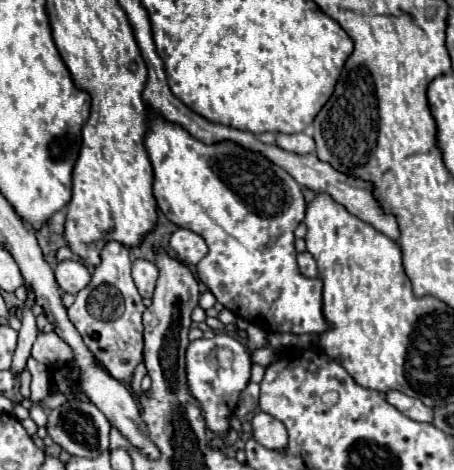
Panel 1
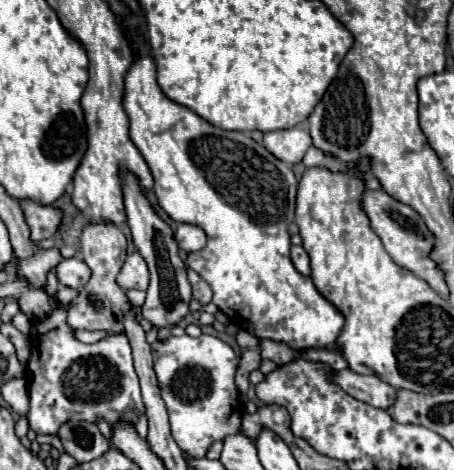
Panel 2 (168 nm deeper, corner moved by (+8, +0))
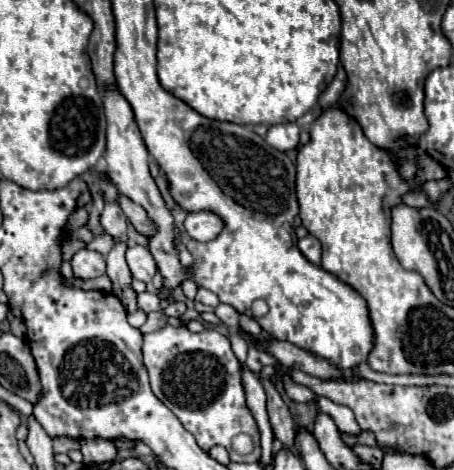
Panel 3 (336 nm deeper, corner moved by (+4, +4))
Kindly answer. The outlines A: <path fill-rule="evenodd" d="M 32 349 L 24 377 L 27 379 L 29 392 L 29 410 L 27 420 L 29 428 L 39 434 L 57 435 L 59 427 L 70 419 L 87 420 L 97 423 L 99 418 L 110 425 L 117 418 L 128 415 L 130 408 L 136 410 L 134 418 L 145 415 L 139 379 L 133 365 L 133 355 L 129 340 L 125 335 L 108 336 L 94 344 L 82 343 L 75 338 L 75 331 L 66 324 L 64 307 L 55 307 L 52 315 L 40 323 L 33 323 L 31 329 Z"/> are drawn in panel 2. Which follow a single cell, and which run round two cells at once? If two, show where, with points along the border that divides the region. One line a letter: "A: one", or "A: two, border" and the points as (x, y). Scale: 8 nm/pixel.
A: one

